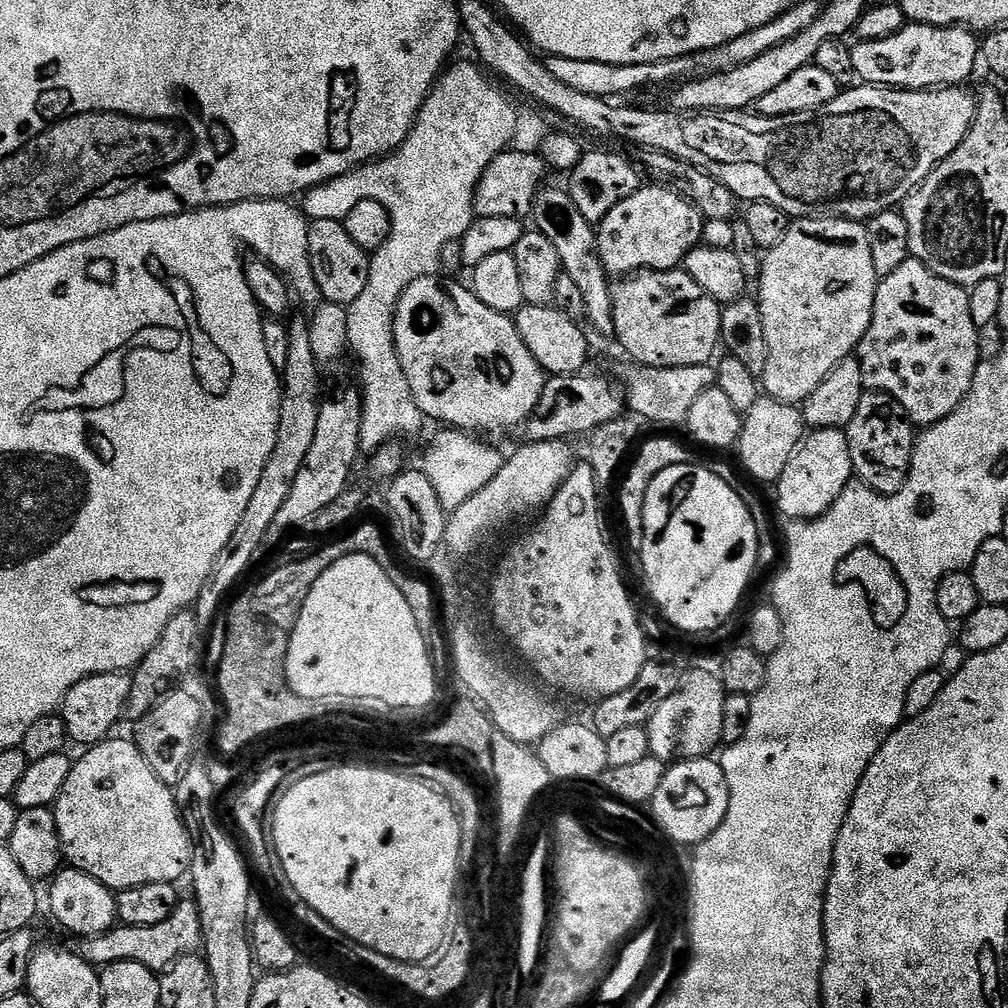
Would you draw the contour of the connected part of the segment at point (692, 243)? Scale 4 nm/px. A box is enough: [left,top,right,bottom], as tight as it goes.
[596,186,704,278]

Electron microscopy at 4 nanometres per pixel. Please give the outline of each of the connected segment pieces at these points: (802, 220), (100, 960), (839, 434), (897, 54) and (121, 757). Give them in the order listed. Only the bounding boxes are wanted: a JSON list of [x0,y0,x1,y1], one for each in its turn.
[[758,216,878,406],[79,902,201,970],[774,428,853,521],[852,22,982,90],[54,738,192,890]]

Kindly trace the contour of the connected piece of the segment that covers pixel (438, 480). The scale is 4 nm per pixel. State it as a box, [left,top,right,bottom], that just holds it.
[422,430,506,514]

